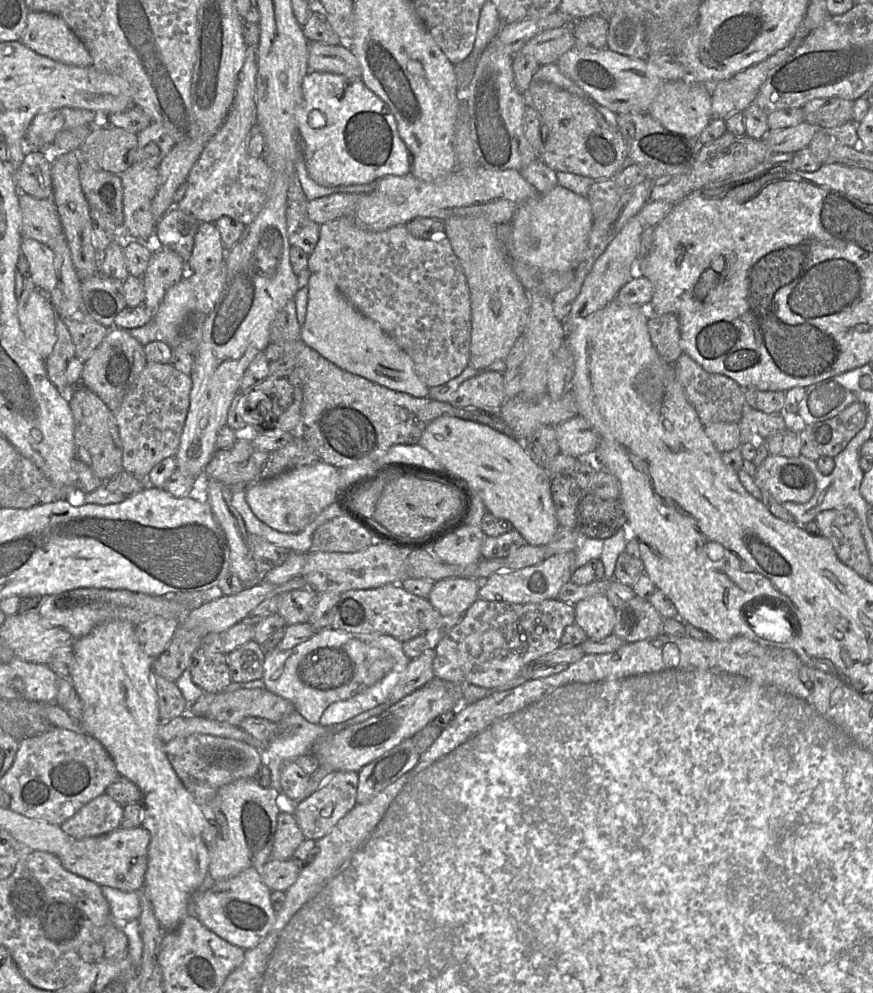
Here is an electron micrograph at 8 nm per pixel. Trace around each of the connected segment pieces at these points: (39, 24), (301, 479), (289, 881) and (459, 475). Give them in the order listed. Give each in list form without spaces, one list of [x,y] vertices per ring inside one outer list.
[[[28,10],[27,25],[20,40],[27,48],[56,62],[71,66],[92,65],[82,40],[58,16]]]
[[[318,461],[290,469],[272,479],[257,481],[246,489],[246,500],[256,517],[280,533],[298,533],[324,509],[334,503],[338,488],[339,468]]]
[[[269,859],[260,869],[263,882],[271,891],[287,891],[297,880],[300,869],[291,859]]]
[[[440,416],[424,430],[418,443],[442,465],[440,469],[460,483],[473,502],[478,497],[487,512],[511,523],[530,546],[545,546],[560,529],[551,495],[551,477],[536,464],[525,445],[493,428],[455,416]]]

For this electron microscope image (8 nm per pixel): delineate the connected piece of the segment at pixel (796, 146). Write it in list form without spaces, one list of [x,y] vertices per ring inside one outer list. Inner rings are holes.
[[[806,121],[780,130],[769,131],[763,138],[773,154],[793,154],[807,147],[813,136],[820,130]]]

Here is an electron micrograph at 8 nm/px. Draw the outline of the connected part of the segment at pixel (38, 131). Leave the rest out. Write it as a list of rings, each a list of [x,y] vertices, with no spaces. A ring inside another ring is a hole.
[[[61,110],[49,111],[34,117],[26,131],[26,140],[29,150],[44,149],[51,145],[56,135],[63,130],[64,116]]]

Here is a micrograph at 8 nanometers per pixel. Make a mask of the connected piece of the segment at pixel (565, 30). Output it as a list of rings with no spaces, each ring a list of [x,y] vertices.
[[[572,23],[550,28],[537,33],[521,48],[521,52],[533,56],[539,66],[555,64],[558,59],[575,45]]]

